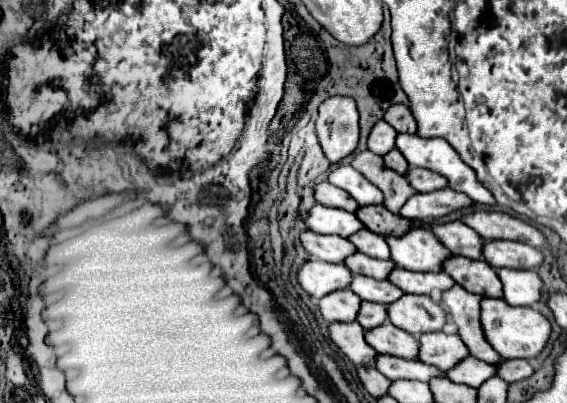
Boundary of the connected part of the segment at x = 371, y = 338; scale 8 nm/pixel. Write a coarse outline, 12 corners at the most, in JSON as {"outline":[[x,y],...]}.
{"outline":[[390,322],[366,330],[378,354],[414,360],[418,340]]}

